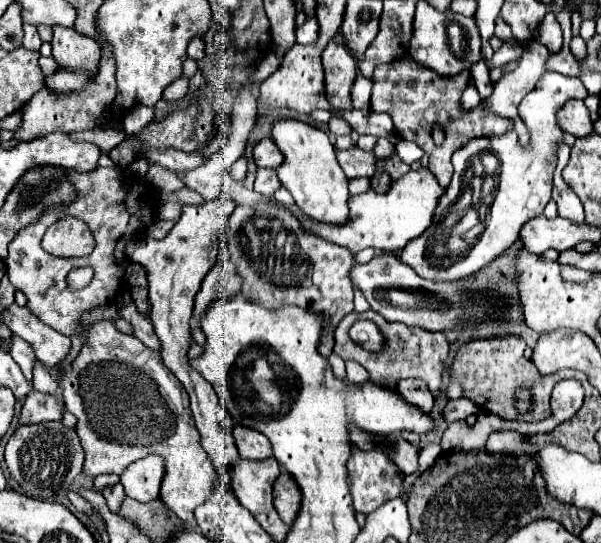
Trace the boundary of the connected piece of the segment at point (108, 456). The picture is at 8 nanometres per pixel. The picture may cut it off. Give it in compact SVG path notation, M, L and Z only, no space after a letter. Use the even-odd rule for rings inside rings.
M98 321L86 331L80 355L58 383L64 387L66 409L78 417L76 433L86 451L84 473L120 475L124 467L146 455L162 455L168 475L164 475L160 497L184 523L192 525L194 509L212 495L216 471L200 449L190 407L184 407L182 385L162 365L160 353L150 351L136 337L120 333L114 323Z

